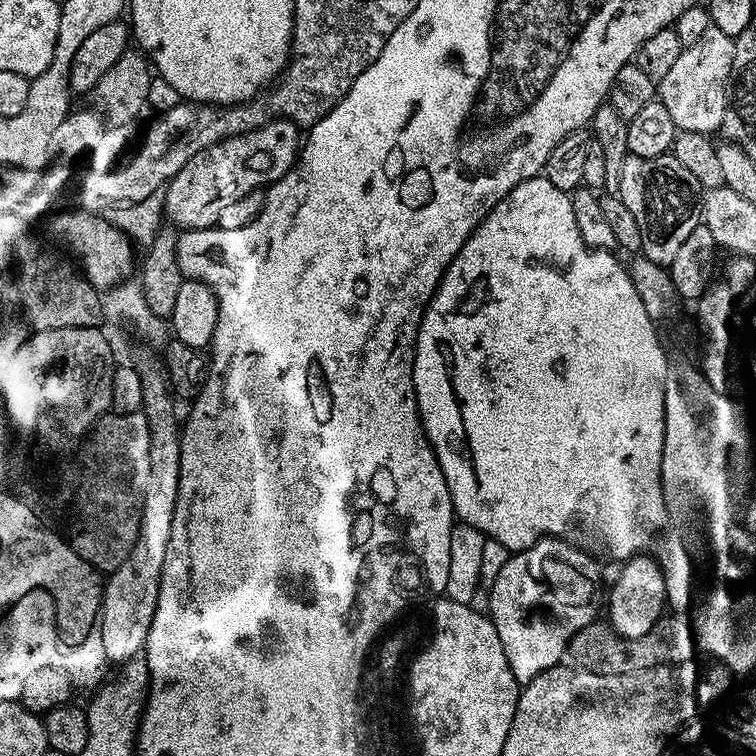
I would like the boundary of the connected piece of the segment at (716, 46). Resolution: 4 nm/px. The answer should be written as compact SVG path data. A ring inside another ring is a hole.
M710 26L698 42L683 45L673 68L666 73L666 78L658 81L658 99L666 106L670 118L674 118L679 131L712 134L715 128L716 131L723 129L735 49L733 37Z

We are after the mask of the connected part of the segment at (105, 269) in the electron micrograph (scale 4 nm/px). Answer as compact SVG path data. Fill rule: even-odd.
M75 211L60 212L53 218L53 234L72 251L72 256L77 260L75 263L84 279L96 288L107 290L123 284L133 275L138 264L138 256L132 253L133 241L129 240L128 235L121 228L117 228L111 219L95 212Z

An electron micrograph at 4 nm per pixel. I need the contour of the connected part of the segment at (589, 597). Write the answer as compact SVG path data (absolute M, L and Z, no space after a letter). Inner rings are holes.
M546 536L543 540L534 542L534 546L512 554L506 564L502 566L502 570L498 572L498 576L494 578L490 587L487 589L489 590L488 609L486 609L487 615L491 617L493 626L497 628L498 638L500 638L502 642L502 650L508 653L509 668L520 682L533 680L538 674L542 674L546 670L550 670L561 663L561 661L565 659L568 644L574 638L574 634L597 619L596 587L600 584L600 568L592 560L595 559L593 559L589 553L585 552L584 549L577 548L573 541L557 538L555 536Z

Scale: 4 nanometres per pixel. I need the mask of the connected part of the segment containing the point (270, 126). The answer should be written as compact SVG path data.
M282 119L271 120L261 128L206 146L206 150L194 154L194 158L190 158L164 188L165 217L169 221L172 219L180 230L215 226L218 213L226 205L242 198L242 194L250 194L282 179L296 163L301 144L297 125Z

